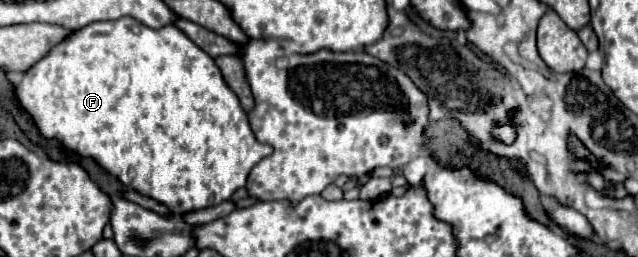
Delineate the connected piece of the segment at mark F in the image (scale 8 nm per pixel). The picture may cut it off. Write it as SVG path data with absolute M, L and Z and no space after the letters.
M119 18L115 22L93 22L93 24L87 24L85 28L79 28L69 38L59 42L43 60L39 60L33 68L29 68L23 74L23 80L17 86L17 98L23 104L23 108L33 116L33 120L35 120L35 124L37 124L37 128L39 128L43 138L57 138L65 148L77 152L79 156L93 158L109 174L117 176L125 186L131 186L139 194L149 196L155 202L167 206L169 212L173 212L173 214L195 212L195 210L217 206L217 204L229 200L235 190L245 186L251 168L261 158L265 158L265 156L269 156L273 152L273 148L269 144L259 144L257 142L257 138L255 138L255 134L253 134L253 130L249 126L247 114L245 114L245 110L239 104L239 98L225 84L225 80L221 76L221 70L215 64L215 60L209 54L205 54L193 40L189 40L189 36L185 32L181 32L175 26L165 26L165 28L153 30L153 28L147 28L145 24L141 24L135 18Z

